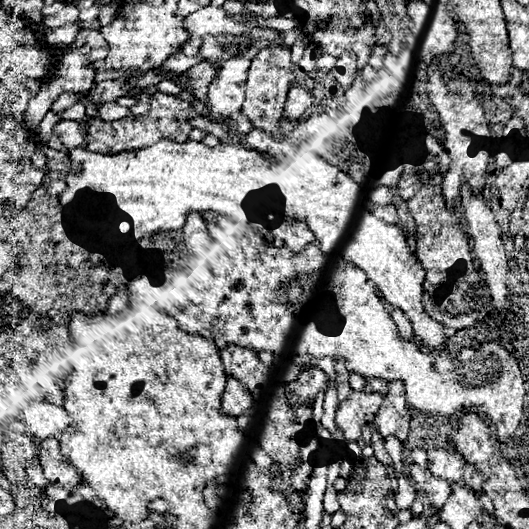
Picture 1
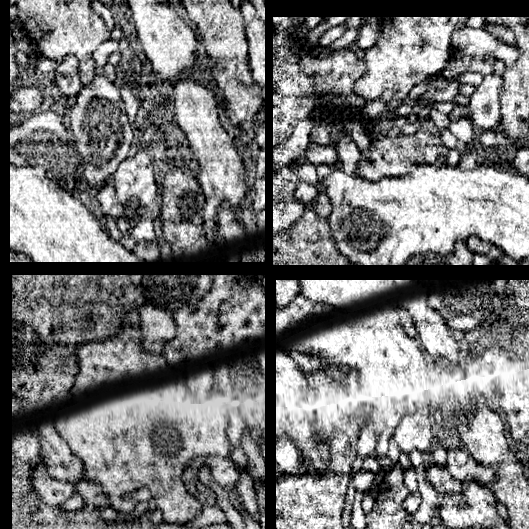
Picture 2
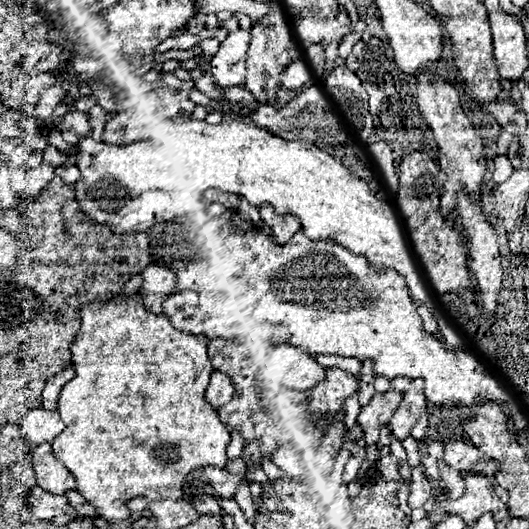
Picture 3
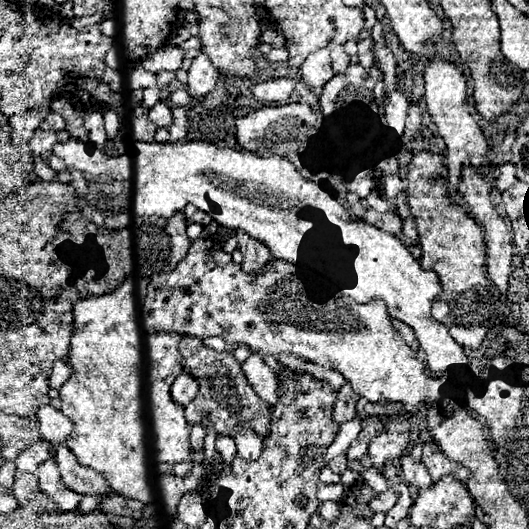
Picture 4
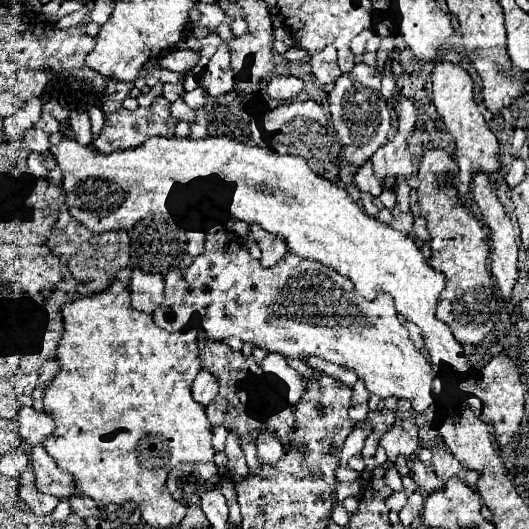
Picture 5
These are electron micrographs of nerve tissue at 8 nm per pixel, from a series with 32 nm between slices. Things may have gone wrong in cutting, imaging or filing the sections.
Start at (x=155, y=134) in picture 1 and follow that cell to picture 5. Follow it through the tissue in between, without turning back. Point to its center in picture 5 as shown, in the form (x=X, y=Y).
(x=125, y=129)

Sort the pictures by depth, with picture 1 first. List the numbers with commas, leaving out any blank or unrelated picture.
1, 3, 2, 5, 4

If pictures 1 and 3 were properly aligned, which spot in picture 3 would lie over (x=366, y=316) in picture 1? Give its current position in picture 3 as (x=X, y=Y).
(x=394, y=314)

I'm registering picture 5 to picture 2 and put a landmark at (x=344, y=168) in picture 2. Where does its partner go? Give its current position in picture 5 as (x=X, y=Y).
(x=77, y=137)

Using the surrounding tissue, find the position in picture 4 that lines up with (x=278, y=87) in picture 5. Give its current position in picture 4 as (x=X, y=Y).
(x=266, y=89)

